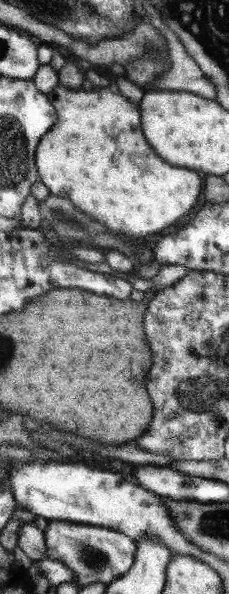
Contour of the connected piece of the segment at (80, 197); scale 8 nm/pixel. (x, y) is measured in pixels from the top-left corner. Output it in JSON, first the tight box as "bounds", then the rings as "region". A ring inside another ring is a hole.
{"bounds":[35,86,202,239],"region":[[[56,86],[47,94],[56,112],[60,112],[60,124],[48,132],[39,143],[35,162],[38,165],[39,181],[53,196],[72,200],[80,211],[100,220],[108,231],[126,234],[127,239],[145,238],[176,224],[186,216],[198,202],[202,192],[200,176],[189,168],[168,166],[146,142],[140,128],[140,110],[124,96],[114,94],[106,87],[87,92],[81,89],[68,89]]]}

